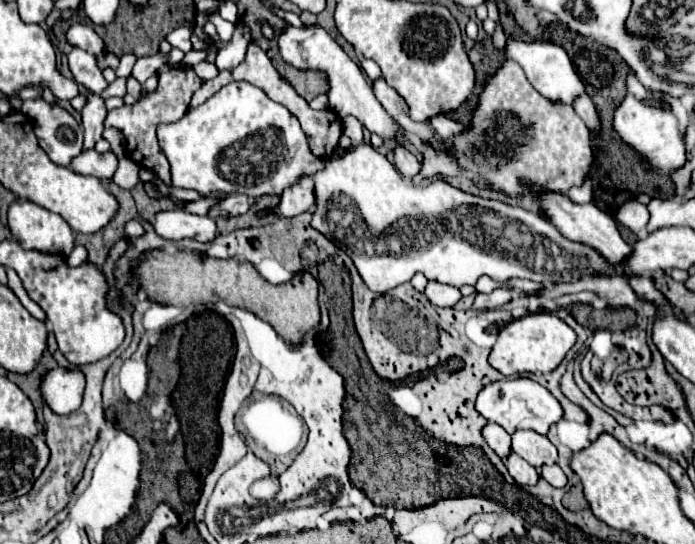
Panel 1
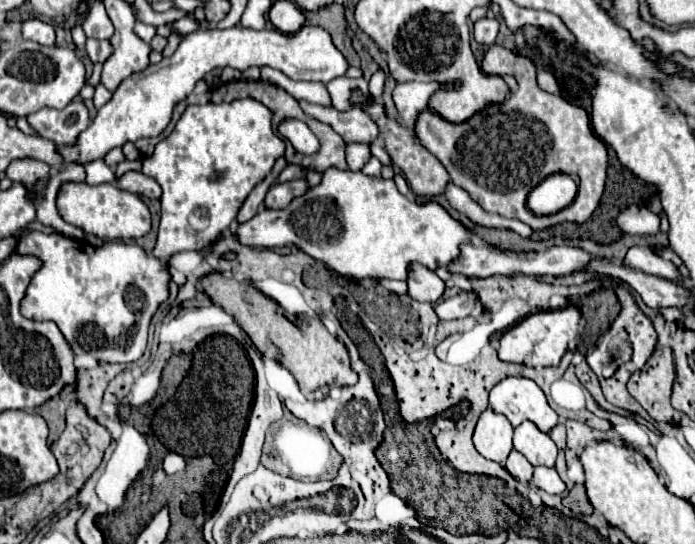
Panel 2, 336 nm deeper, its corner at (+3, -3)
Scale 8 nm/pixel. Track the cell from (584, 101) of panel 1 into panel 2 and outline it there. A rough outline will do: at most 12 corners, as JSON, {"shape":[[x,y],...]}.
{"shape":[[541,70],[537,84],[551,94],[559,94],[555,76]]}

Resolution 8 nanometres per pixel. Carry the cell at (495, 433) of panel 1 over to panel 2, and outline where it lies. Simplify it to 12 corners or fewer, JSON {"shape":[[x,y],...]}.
{"shape":[[487,408],[475,426],[477,452],[503,464],[513,450],[513,426]]}

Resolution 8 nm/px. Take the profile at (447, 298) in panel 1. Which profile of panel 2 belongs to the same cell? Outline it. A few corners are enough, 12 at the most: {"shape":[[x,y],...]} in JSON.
{"shape":[[413,264],[407,284],[417,302],[435,304],[445,282],[427,268]]}

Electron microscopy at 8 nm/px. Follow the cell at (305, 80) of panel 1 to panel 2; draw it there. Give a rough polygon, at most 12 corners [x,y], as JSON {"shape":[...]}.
{"shape":[[341,4],[305,12],[307,22],[331,34],[335,48],[349,66],[359,58],[345,34]]}

